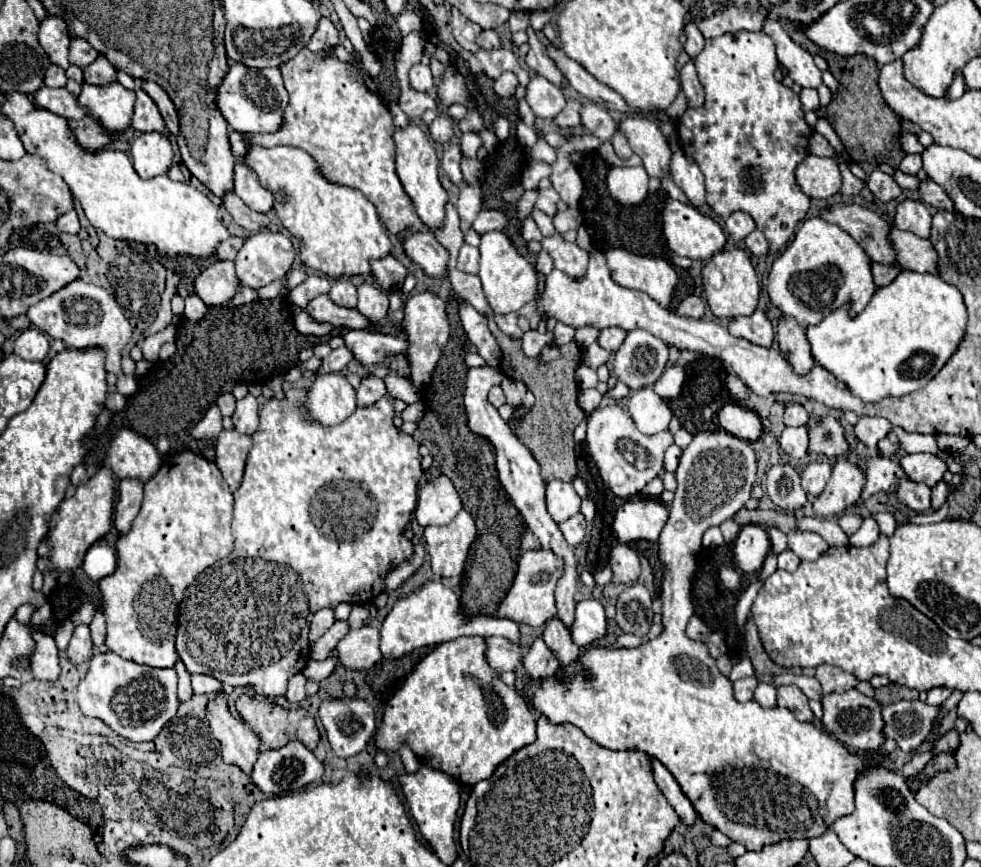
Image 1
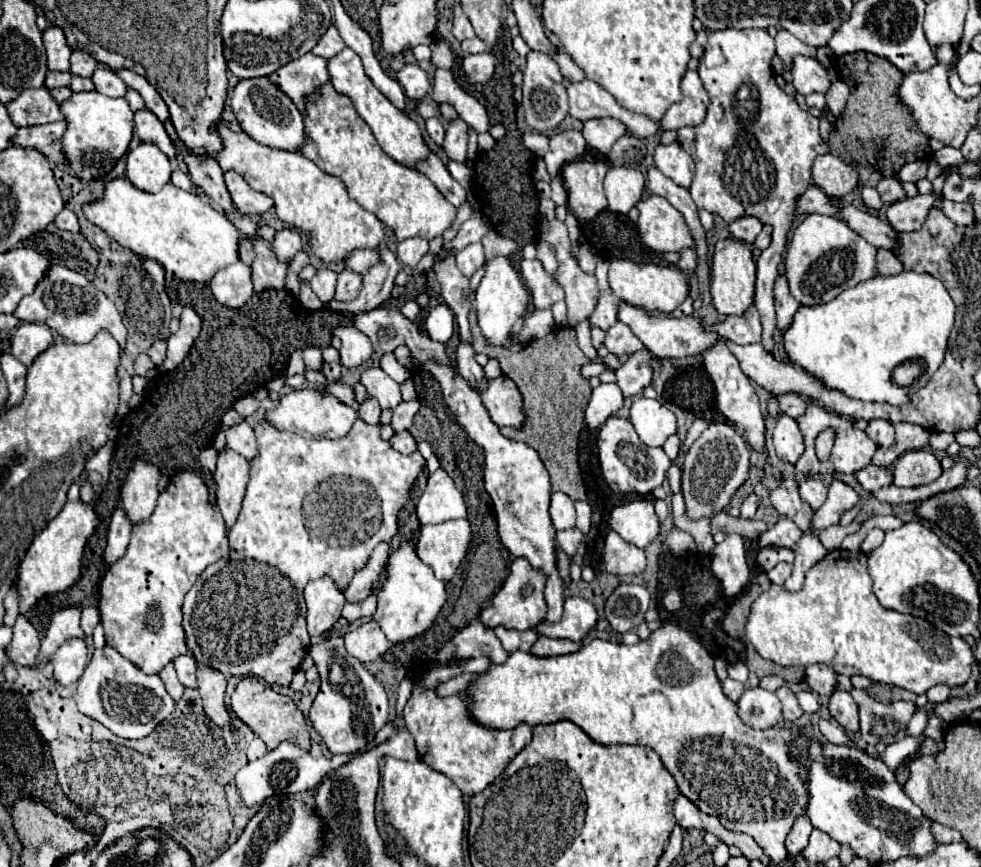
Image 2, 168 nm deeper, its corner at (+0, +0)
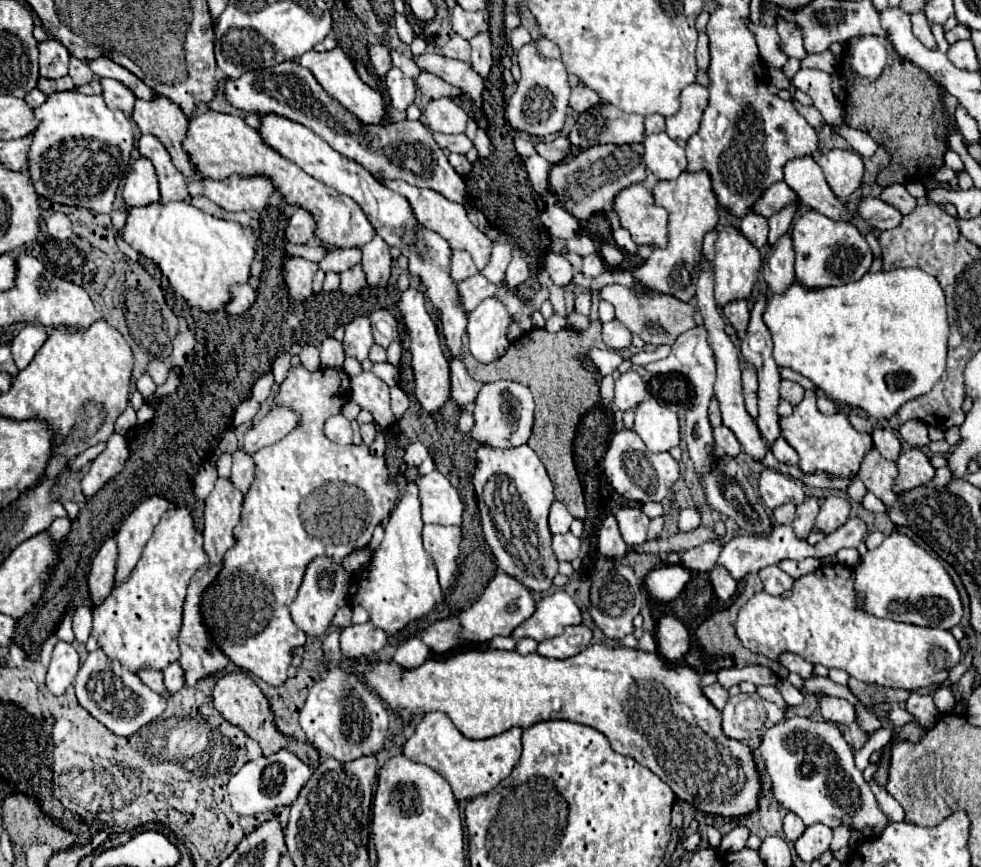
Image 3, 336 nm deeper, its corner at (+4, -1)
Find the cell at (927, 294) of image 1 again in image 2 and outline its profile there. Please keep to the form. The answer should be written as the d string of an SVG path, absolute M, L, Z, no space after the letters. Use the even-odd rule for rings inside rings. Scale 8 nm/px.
M907 272L895 276L881 276L877 274L871 280L859 282L857 286L841 292L835 300L819 306L799 306L795 312L791 326L783 334L783 344L789 362L795 366L801 366L809 374L813 374L825 388L843 392L847 398L863 400L863 402L889 402L893 406L903 406L907 400L911 400L911 394L925 386L935 370L941 366L945 350L947 350L947 338L953 328L955 318L955 304L943 286L943 282L931 274L919 274L919 272ZM907 360L919 360L925 364L925 370L921 378L917 378L911 386L895 386L891 382L893 370L907 362Z

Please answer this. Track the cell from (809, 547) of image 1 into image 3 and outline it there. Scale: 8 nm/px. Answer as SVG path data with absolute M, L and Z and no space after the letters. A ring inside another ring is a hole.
M829 495L821 503L821 511L817 515L815 527L823 529L825 533L833 533L837 527L841 527L851 513L851 501L841 495Z

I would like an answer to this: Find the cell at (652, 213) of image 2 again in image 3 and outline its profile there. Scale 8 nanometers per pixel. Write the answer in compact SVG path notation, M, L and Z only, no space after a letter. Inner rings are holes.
M631 185L623 189L615 197L613 207L619 213L621 225L631 233L637 245L667 245L669 213L655 205L653 195L643 185Z

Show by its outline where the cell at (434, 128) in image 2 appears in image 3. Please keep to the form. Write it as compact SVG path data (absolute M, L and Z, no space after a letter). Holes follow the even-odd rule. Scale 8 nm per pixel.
M431 131L431 135L441 149L449 149L451 153L467 153L473 147L467 135L445 135L445 133L435 133L435 131Z

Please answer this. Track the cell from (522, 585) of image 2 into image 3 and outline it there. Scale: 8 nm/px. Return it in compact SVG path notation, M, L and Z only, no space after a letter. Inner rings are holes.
M499 571L485 587L481 599L469 609L459 613L459 621L463 625L463 639L467 639L469 643L487 643L495 635L507 637L533 613L535 613L535 597L531 595L531 591L517 577Z

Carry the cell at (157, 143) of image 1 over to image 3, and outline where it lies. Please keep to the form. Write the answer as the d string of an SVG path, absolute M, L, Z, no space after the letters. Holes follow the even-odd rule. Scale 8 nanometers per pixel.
M139 157L131 165L123 185L123 199L129 207L139 207L139 205L149 205L151 201L159 201L159 179L153 163L147 157Z

